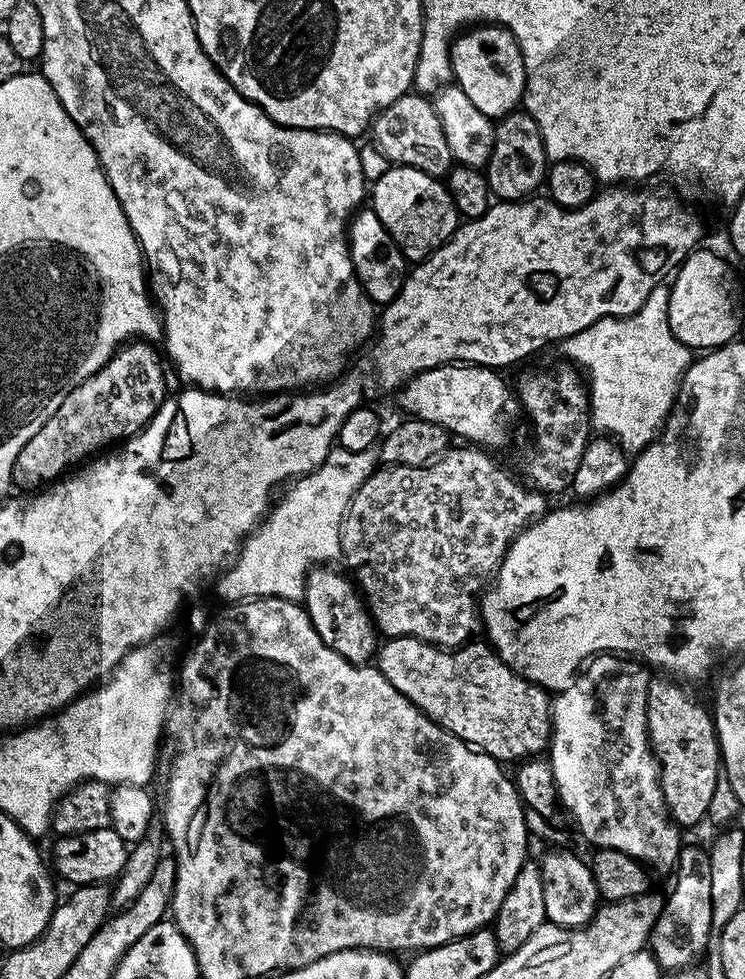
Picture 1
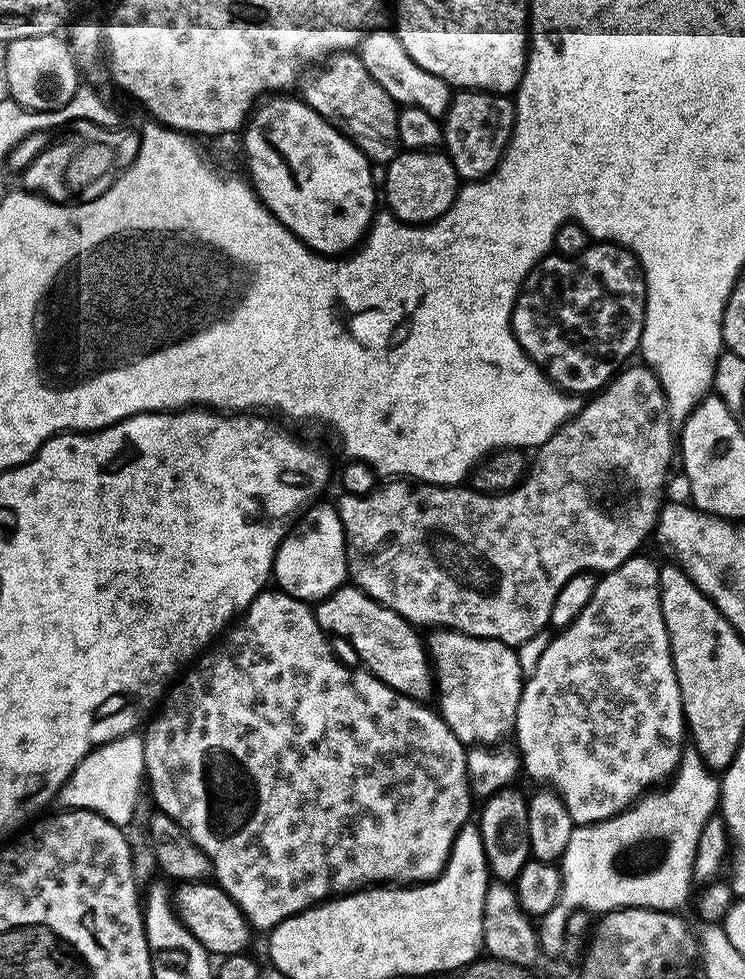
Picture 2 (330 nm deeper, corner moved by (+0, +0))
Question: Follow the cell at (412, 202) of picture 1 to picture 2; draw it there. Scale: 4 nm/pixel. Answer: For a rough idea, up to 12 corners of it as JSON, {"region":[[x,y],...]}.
{"region":[[440,150],[401,151],[387,161],[387,211],[427,226],[462,181]]}

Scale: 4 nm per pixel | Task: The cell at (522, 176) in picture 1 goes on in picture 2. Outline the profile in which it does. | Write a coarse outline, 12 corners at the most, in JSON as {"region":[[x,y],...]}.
{"region":[[460,90],[442,117],[443,151],[461,181],[500,164],[516,106]]}

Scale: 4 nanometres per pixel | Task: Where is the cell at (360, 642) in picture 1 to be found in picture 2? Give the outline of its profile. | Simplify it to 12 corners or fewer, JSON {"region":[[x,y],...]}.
{"region":[[333,505],[309,507],[277,546],[275,587],[305,602],[349,579]]}

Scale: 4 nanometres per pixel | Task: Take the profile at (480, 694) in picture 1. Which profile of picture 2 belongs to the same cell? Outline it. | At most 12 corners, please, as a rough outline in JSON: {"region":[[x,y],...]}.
{"region":[[355,586],[314,608],[365,669],[427,701],[434,673],[425,641]]}

